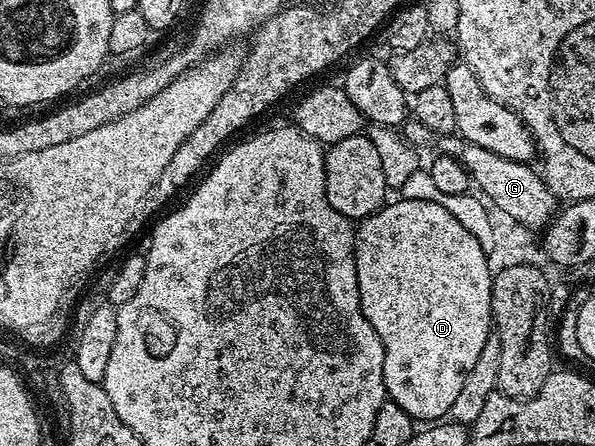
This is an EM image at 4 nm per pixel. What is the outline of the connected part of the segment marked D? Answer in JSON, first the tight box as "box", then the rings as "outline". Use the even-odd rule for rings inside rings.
{"box":[355,198,493,421],"outline":[[[396,198],[397,201],[388,202],[370,215],[367,219],[358,220],[355,227],[355,264],[357,265],[357,289],[361,297],[361,313],[365,313],[365,321],[377,329],[377,337],[381,337],[381,345],[385,349],[385,389],[390,402],[401,405],[405,413],[409,413],[416,421],[439,421],[450,416],[453,409],[453,401],[460,395],[461,388],[464,387],[465,377],[473,370],[473,365],[477,362],[477,357],[481,354],[481,349],[485,346],[485,341],[493,334],[493,324],[491,321],[491,281],[493,270],[486,257],[485,250],[481,249],[481,241],[449,213],[441,205],[433,205],[433,201],[417,201],[416,199]]]}

